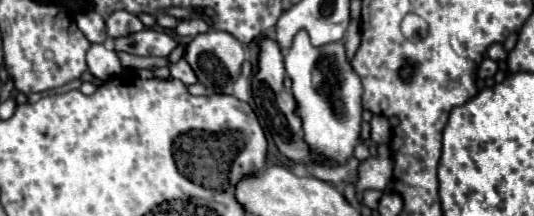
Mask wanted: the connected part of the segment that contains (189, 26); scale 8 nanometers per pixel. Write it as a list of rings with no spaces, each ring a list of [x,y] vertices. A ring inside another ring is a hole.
[[[193,18],[193,20],[179,22],[177,28],[175,28],[175,34],[177,36],[197,36],[197,34],[203,34],[205,30],[211,30],[209,24],[201,18]]]

